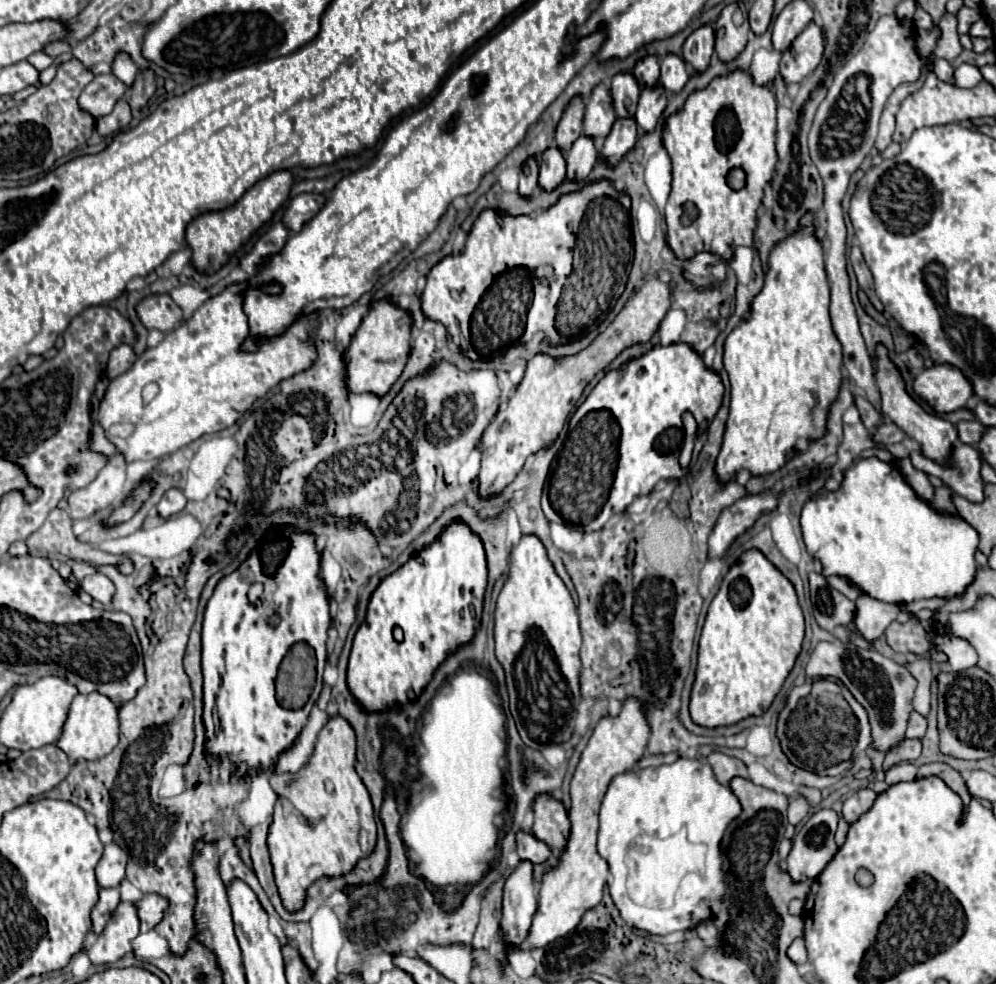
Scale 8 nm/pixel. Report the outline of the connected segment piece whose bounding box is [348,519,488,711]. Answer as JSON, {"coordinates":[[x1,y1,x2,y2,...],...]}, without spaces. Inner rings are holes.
{"coordinates":[[456,519,428,547,380,581,370,595,366,619,354,635,348,663,348,687,364,709,382,711,396,703,406,705,408,699,422,693,448,653,474,637,480,625,486,575,480,537],[396,625,404,631,402,643,392,635]]}

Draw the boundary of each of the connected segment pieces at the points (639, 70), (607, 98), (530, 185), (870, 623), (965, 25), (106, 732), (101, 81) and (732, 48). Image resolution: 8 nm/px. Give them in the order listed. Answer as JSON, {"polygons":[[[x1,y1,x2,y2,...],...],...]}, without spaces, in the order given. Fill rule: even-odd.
{"polygons":[[[646,55,644,59,640,59,636,63,636,67,632,69,634,77,642,83,642,85,656,85,658,77,660,77,660,65,658,65,658,57,656,55]],[[598,83,592,89,592,95,586,103,584,113,584,135,588,137,606,137,616,121,614,101,610,89,604,83]],[[530,157,524,161,520,169,520,195,530,197,532,189,538,185,538,157]],[[862,595,856,601,856,617,854,617,856,631,866,641,876,641,886,631,886,627,896,619,898,613,900,613,898,605,874,601,872,597]],[[962,7,962,9,958,11,958,33,968,33,968,31,970,31,970,25,976,23,978,19,980,19,980,11]],[[88,693,88,695,76,695,70,709,68,717,64,721,62,733,56,741,56,747,62,749,70,761,78,759,102,759,106,753,110,753,118,743,118,709,116,705,100,693]],[[98,75,82,91,82,95,78,97,78,105,84,113,90,113,94,119,98,119,108,115,114,109,116,101,122,99,124,91,126,85,114,75]],[[730,3,722,9,720,17,714,21,714,31,716,31,716,53,722,61,734,59,746,45,746,35,748,35,748,21,742,25,734,25,732,13,736,9,736,3]]]}

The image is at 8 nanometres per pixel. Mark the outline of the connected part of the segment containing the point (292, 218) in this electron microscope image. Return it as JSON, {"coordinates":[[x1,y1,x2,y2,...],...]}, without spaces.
{"coordinates":[[302,193,298,197,294,197,288,205,288,209,284,211,284,217,282,217,282,223,286,225,288,231,292,233,298,233,302,229,302,225,306,221,310,221,318,209,322,209,324,205,324,195,318,195,318,193]]}

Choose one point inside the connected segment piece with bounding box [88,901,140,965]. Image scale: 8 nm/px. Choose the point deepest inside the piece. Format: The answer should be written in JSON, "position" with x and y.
{"position":[114,943]}

